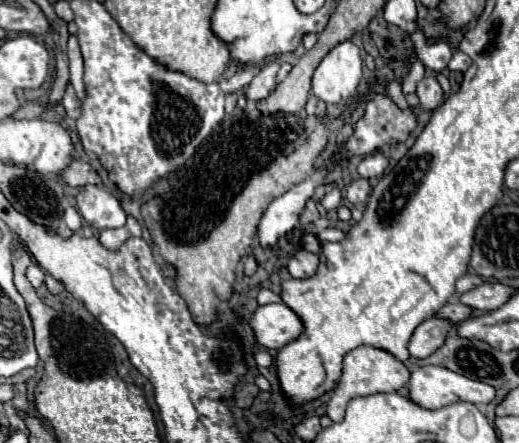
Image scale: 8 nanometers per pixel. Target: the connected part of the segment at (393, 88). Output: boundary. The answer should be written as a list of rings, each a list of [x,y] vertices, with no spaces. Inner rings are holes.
[[[391,80],[391,82],[385,82],[385,92],[389,94],[389,98],[399,106],[399,108],[407,108],[407,100],[401,92],[401,82],[399,80]]]

